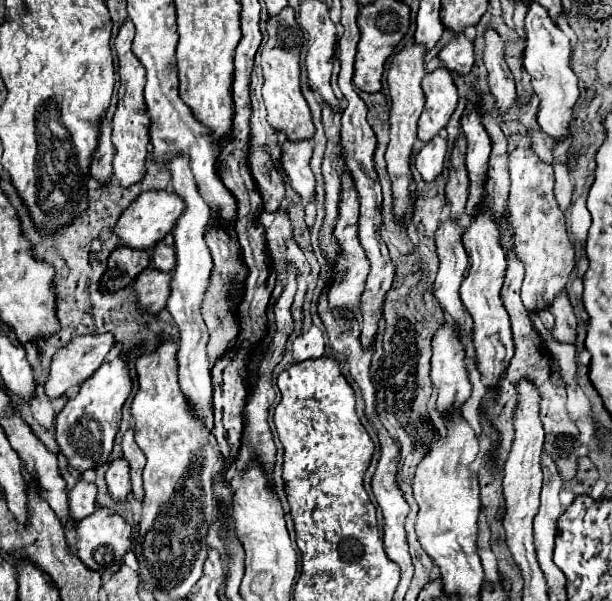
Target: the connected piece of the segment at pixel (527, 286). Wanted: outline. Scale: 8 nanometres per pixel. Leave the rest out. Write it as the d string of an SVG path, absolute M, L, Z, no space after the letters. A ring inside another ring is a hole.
M517 147L509 155L509 175L511 187L505 221L513 231L515 253L519 253L519 261L525 265L521 299L527 313L539 313L563 291L571 269L575 267L575 251L565 231L563 211L555 201L553 167L543 163L531 149Z

